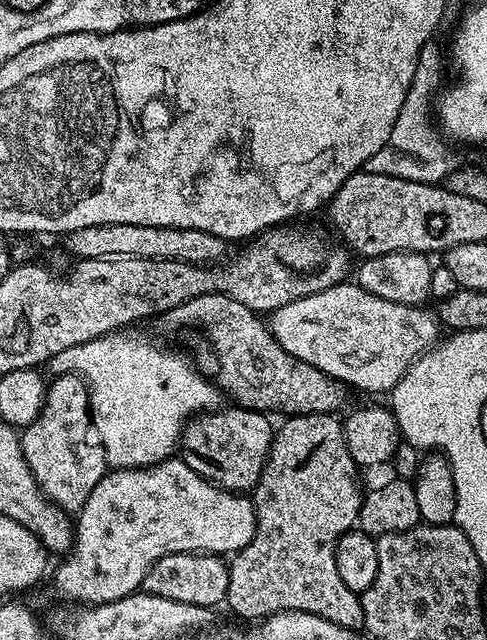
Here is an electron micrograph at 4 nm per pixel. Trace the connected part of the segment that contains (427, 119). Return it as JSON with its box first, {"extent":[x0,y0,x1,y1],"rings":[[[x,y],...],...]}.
{"extent":[367,39,456,185],"rings":[[[430,39],[421,48],[416,70],[413,72],[412,84],[408,88],[408,94],[404,98],[396,123],[392,126],[392,135],[367,163],[371,173],[397,176],[416,183],[439,185],[455,169],[456,163],[448,146],[450,144],[439,132],[433,120],[434,105],[443,85],[444,64],[446,65],[443,45],[441,48],[437,42],[437,39]]]}

